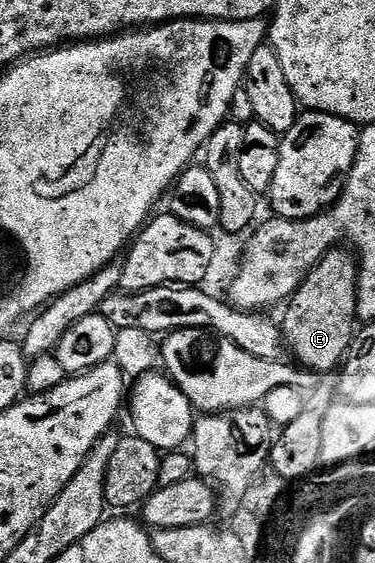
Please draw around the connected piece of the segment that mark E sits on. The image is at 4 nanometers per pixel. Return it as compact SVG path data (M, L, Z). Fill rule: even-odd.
M334 249L326 253L305 276L297 294L290 296L281 320L286 346L295 353L302 368L327 374L334 372L345 359L355 334L357 318L358 264L348 250ZM333 290L333 291L329 291ZM313 291L313 292L309 292Z

